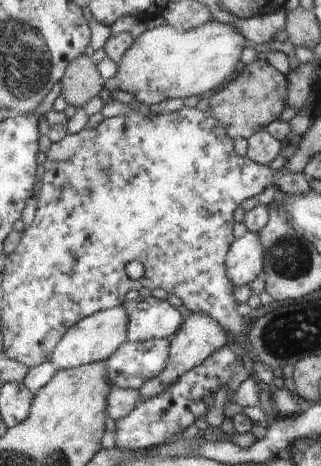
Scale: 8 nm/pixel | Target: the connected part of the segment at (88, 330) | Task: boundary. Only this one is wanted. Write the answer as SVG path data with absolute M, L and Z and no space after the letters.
M121 305L87 316L65 332L50 362L59 369L69 369L109 359L128 341L128 323L128 312Z

